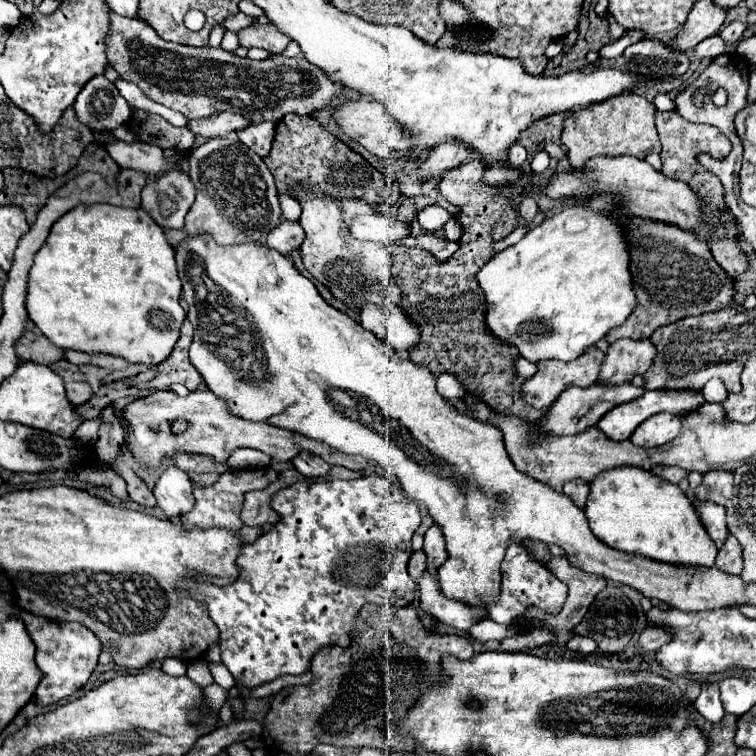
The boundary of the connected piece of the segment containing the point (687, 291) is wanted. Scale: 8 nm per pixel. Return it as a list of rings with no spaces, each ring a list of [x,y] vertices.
[[[621,218],[629,246],[629,272],[637,296],[637,308],[619,328],[607,332],[609,344],[631,338],[649,338],[657,328],[687,316],[717,312],[727,308],[735,296],[735,284],[715,262],[709,246],[691,230],[677,228],[649,218]]]

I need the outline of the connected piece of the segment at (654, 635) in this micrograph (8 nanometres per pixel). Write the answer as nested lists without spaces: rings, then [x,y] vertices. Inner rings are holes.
[[[645,628],[639,636],[639,646],[645,652],[655,652],[657,646],[665,644],[665,640],[669,640],[669,636],[665,636],[665,632],[661,632],[661,628]]]

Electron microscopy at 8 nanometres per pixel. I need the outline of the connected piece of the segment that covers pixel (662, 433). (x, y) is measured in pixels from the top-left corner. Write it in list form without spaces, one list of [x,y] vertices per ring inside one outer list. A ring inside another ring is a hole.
[[[663,412],[639,424],[629,440],[641,448],[655,448],[655,446],[663,446],[669,440],[673,440],[679,430],[681,430],[681,418],[675,414]]]

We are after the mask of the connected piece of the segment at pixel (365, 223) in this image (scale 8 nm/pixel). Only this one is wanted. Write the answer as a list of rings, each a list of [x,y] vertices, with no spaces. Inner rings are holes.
[[[385,214],[359,216],[351,224],[351,234],[359,240],[395,244],[411,234],[411,224],[391,218],[391,216],[385,216]]]

